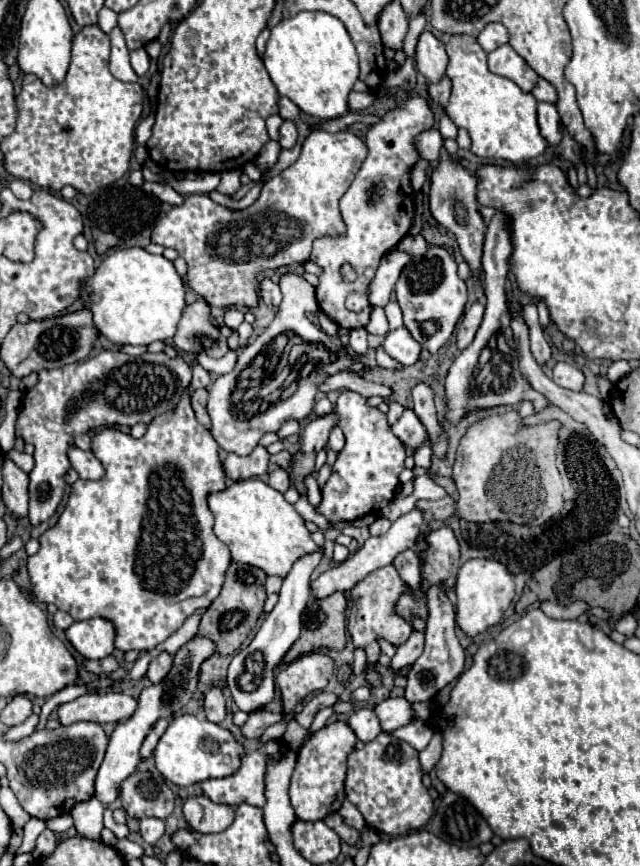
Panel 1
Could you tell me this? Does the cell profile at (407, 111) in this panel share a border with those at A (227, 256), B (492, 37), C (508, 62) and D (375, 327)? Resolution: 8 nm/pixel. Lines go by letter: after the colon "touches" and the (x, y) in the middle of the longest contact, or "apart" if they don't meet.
A: touches (339, 205)
B: apart
C: apart
D: touches (369, 317)

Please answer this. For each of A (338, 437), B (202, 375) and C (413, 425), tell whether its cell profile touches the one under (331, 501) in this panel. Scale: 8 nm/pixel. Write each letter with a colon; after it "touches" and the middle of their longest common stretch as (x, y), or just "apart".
A: touches (344, 437)
B: apart
C: touches (398, 438)

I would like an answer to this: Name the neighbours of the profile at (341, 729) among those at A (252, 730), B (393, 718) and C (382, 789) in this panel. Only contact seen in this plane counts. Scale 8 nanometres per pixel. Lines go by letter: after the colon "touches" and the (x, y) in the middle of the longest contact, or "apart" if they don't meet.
A: apart
B: apart
C: touches (345, 774)

